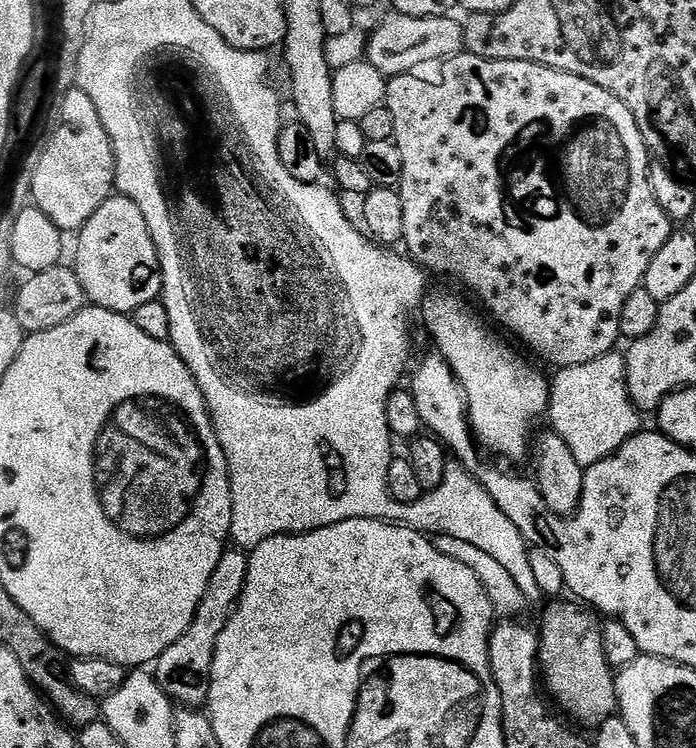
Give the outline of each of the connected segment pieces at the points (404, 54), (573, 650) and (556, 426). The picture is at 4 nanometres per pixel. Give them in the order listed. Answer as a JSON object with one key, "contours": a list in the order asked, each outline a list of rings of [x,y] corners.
{"contours":[[[[391,14],[367,37],[367,63],[372,64],[385,78],[391,78],[422,66],[422,62],[449,60],[450,57],[465,51],[464,29],[448,16],[434,18],[410,18]]],[[[564,598],[553,599],[540,620],[538,672],[543,687],[544,684],[548,687],[557,706],[565,712],[563,715],[569,721],[577,720],[596,730],[617,711],[616,678],[602,650],[601,625],[596,624],[597,617],[579,603],[567,604],[566,601]]],[[[613,350],[594,358],[594,362],[582,366],[570,366],[559,369],[550,380],[550,391],[548,393],[547,419],[552,419],[551,431],[556,432],[570,446],[570,454],[578,458],[578,462],[584,469],[589,469],[604,460],[613,456],[631,436],[641,431],[642,413],[639,408],[632,405],[632,399],[628,393],[628,387],[624,381],[624,358],[625,353],[620,350]]]]}

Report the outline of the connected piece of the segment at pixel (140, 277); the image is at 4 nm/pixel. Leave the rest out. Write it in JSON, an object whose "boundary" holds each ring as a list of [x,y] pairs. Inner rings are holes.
{"boundary":[[[114,194],[92,217],[81,226],[76,240],[76,261],[74,267],[78,274],[78,282],[82,282],[82,290],[89,305],[105,308],[111,312],[131,314],[148,302],[161,299],[164,291],[164,279],[160,273],[158,250],[154,246],[154,238],[150,234],[150,226],[146,226],[146,218],[142,218],[142,210],[130,202],[130,198]]]}

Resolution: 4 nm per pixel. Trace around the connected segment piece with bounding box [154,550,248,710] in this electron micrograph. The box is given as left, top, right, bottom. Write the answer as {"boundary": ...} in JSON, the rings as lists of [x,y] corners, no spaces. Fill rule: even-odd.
{"boundary":[[[240,550],[225,551],[214,574],[210,574],[210,586],[206,586],[206,594],[202,594],[202,602],[194,614],[194,622],[190,622],[186,634],[182,634],[182,638],[178,638],[174,646],[167,648],[154,661],[154,675],[160,688],[168,695],[169,700],[185,709],[200,710],[208,703],[214,650],[218,646],[222,630],[226,630],[228,620],[236,611],[240,596],[244,593],[247,573],[248,556]]]}

